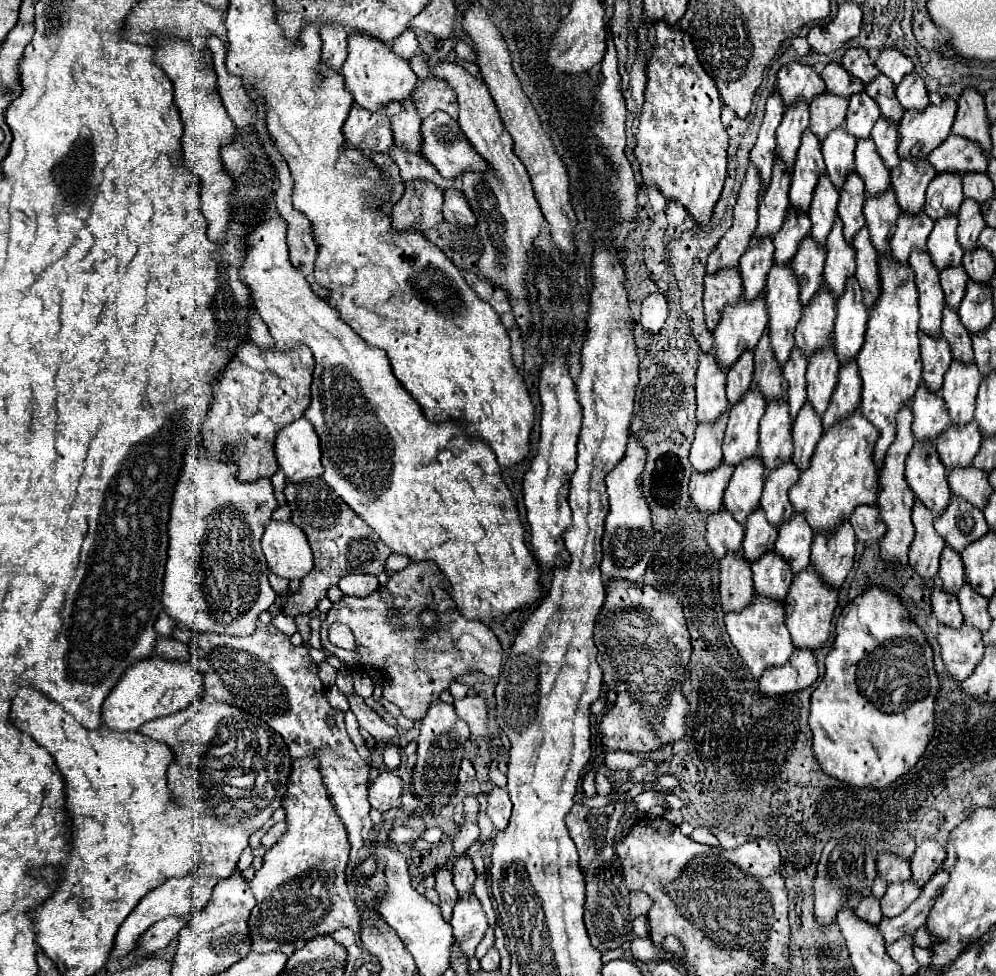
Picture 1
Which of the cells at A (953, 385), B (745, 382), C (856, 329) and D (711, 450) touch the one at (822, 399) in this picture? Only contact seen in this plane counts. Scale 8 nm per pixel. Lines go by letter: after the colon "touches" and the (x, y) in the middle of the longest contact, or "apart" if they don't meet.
A: apart
B: apart
C: touches (836, 355)
D: apart

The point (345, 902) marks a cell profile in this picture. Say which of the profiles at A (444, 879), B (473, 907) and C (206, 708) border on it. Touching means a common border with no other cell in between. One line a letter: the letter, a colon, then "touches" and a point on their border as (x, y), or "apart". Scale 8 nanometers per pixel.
A: apart
B: apart
C: touches (287, 783)

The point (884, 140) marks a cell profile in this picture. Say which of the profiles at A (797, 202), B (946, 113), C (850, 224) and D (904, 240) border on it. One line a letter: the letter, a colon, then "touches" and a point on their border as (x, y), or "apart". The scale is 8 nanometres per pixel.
A: apart
B: touches (897, 143)
C: apart
D: apart

